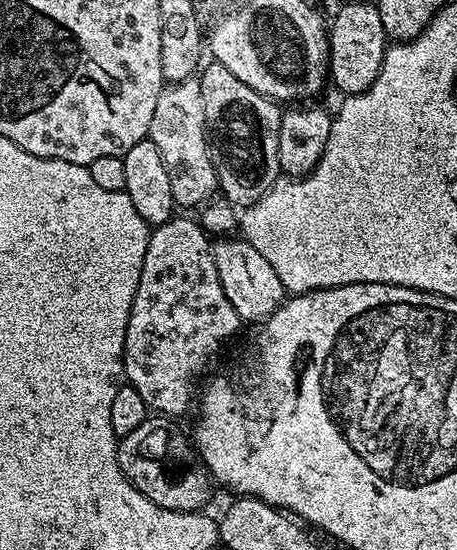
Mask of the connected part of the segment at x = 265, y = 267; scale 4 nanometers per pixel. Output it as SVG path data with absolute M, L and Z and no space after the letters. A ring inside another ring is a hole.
M221 237L213 244L213 259L223 293L244 322L265 320L285 300L287 291L263 255L243 237Z

